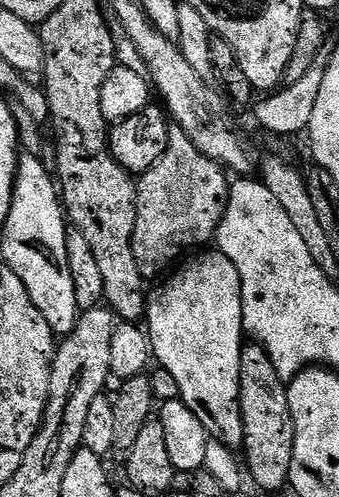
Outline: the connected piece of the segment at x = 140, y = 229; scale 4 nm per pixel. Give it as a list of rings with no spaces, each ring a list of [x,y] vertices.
[[[170,125],[164,155],[136,181],[138,206],[132,251],[143,274],[150,275],[154,265],[173,266],[182,249],[197,250],[217,238],[218,224],[230,198],[231,182],[226,177],[227,170],[196,148],[181,127]]]

